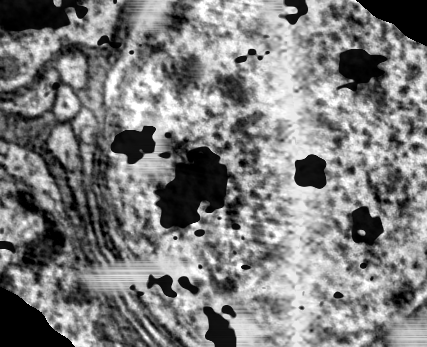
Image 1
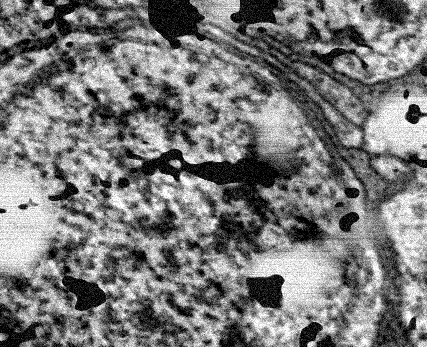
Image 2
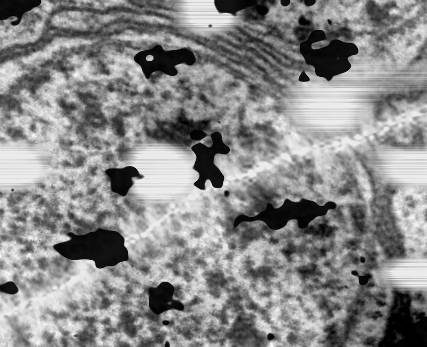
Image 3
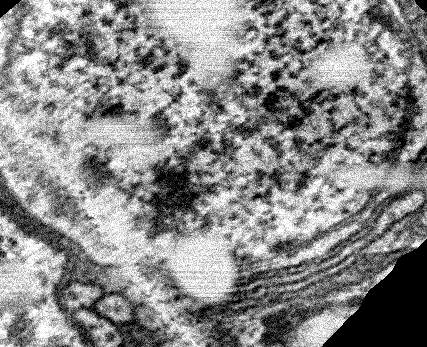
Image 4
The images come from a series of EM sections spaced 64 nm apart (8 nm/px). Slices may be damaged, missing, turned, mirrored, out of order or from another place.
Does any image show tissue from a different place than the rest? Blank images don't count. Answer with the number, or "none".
none

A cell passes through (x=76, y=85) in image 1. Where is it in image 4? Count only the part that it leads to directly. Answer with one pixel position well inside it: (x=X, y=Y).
(x=81, y=295)

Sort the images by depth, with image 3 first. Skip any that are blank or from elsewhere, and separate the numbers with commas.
3, 2, 4, 1

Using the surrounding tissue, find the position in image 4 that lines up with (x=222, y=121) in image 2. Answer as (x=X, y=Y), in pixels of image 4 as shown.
(x=234, y=212)

